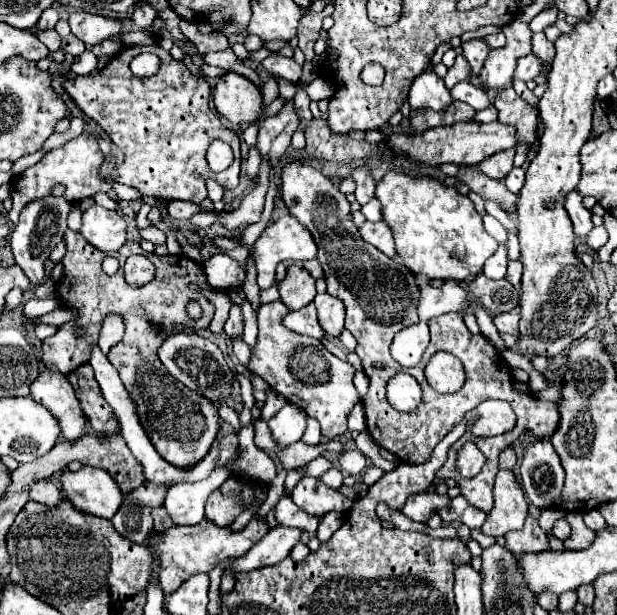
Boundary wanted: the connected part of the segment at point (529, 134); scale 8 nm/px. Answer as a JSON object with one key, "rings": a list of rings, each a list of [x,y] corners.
{"rings":[[[511,85],[499,91],[493,105],[499,111],[499,123],[517,129],[517,145],[527,145],[527,161],[533,161],[533,157],[537,155],[535,143],[539,111],[533,105],[529,105],[523,97],[519,97]]]}

